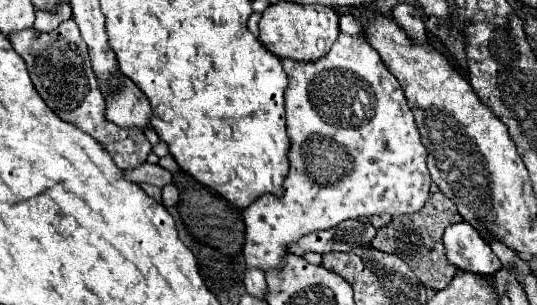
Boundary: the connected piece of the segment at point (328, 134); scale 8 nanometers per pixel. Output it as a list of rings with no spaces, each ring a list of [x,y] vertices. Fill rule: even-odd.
[[[341,34],[331,46],[329,54],[315,62],[297,62],[283,60],[283,68],[289,76],[289,88],[285,92],[285,110],[287,110],[287,132],[291,138],[289,162],[291,170],[283,184],[283,196],[277,198],[273,194],[265,194],[255,200],[247,210],[243,210],[245,218],[245,246],[243,256],[247,268],[259,268],[263,272],[271,268],[279,268],[283,262],[285,246],[299,240],[301,236],[327,230],[337,226],[347,218],[361,218],[371,214],[387,212],[391,216],[413,214],[427,202],[429,196],[429,170],[427,170],[427,150],[421,144],[419,130],[413,122],[413,112],[407,106],[405,94],[391,76],[391,72],[381,62],[381,56],[369,48],[365,38]],[[317,140],[335,142],[341,150],[345,150],[351,162],[309,162],[309,144]]]

